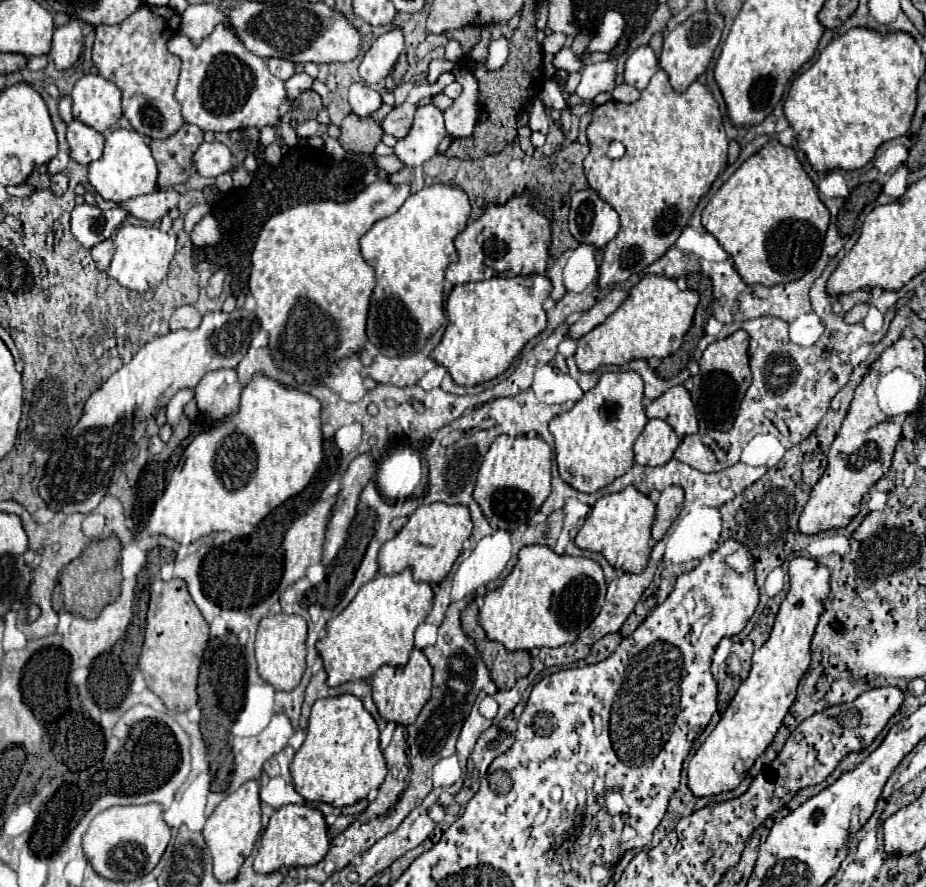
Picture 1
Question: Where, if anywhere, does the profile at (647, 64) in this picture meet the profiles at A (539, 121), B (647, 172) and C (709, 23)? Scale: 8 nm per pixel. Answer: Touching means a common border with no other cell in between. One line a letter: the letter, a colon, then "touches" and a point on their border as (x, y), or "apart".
A: apart
B: touches (649, 80)
C: touches (658, 60)

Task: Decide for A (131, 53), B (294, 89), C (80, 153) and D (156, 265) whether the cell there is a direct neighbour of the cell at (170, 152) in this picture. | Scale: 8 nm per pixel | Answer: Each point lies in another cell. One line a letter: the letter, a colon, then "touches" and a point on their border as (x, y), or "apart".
A: touches (167, 136)
B: apart
C: apart
D: apart

